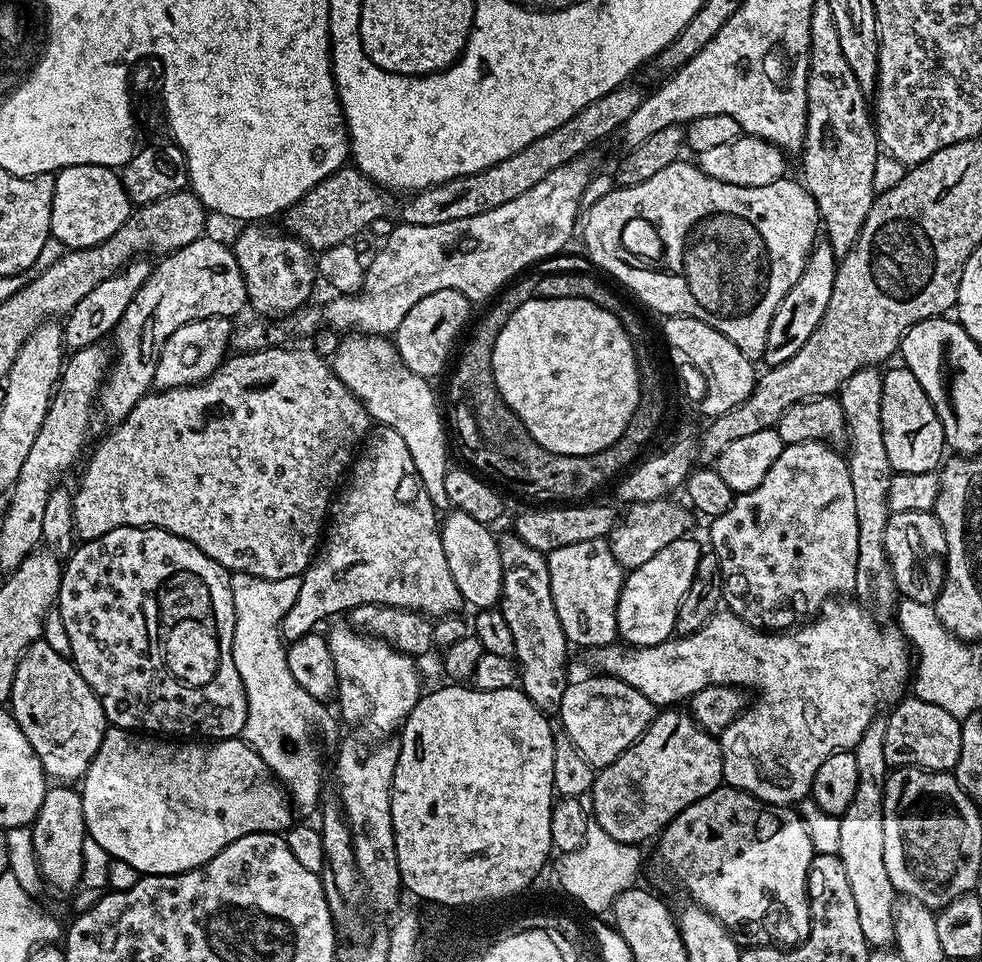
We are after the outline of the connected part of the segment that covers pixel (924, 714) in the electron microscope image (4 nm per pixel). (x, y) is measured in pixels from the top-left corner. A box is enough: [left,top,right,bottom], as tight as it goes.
[886,698,962,772]

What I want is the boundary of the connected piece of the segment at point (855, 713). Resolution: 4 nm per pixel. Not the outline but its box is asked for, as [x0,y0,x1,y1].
[590,598,910,806]

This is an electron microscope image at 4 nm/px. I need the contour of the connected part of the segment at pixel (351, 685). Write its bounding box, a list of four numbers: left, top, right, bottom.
[326,622,422,733]

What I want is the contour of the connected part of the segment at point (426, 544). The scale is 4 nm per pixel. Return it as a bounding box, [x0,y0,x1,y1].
[280,427,464,643]

